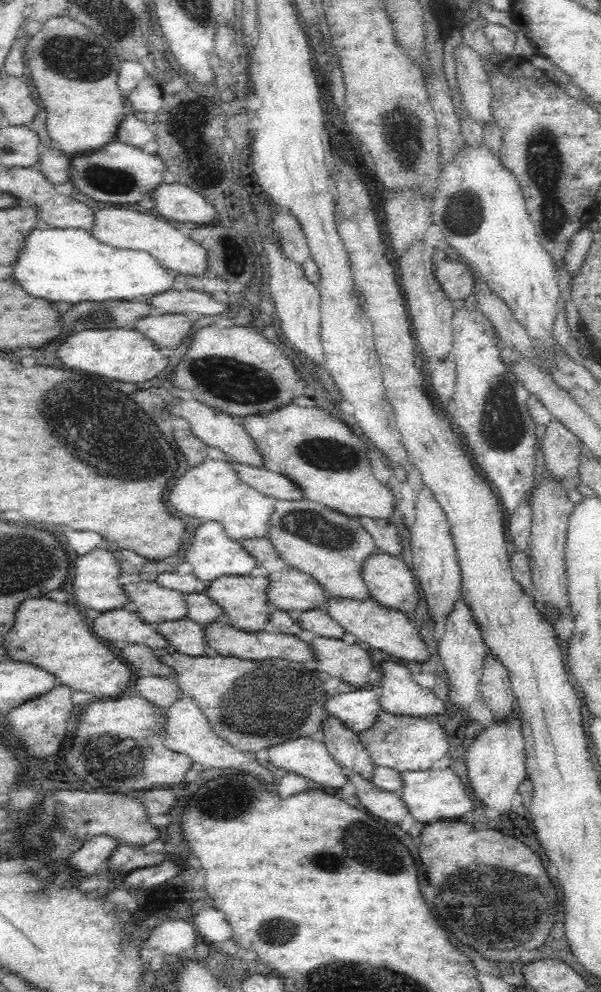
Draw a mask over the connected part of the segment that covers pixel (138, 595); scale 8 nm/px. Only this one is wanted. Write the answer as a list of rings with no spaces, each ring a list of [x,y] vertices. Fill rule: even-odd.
[[[140,581],[124,588],[132,597],[130,609],[138,611],[146,622],[157,625],[167,620],[182,620],[188,617],[190,607],[184,592],[165,588],[156,581]]]

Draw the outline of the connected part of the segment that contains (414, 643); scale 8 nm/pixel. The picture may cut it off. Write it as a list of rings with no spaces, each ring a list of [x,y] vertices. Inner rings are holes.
[[[332,598],[327,610],[333,619],[336,619],[342,627],[346,627],[348,632],[356,636],[357,642],[364,646],[370,645],[374,649],[383,650],[392,656],[418,662],[418,664],[430,662],[428,646],[426,646],[422,634],[418,632],[418,628],[412,624],[411,618],[407,617],[407,613],[395,608],[384,608],[373,598],[364,600],[364,602]]]

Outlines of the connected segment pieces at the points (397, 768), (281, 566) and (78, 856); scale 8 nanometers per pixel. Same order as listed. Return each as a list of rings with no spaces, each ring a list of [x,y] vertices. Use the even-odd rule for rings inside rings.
[[[388,711],[380,714],[378,724],[372,731],[360,735],[364,745],[378,768],[371,780],[378,787],[390,792],[401,792],[404,788],[403,772],[430,770],[438,760],[442,760],[450,750],[448,735],[436,720],[426,720],[424,717],[400,716]]]
[[[267,537],[252,540],[242,539],[239,543],[258,559],[260,565],[267,569],[267,576],[272,580],[268,598],[278,610],[297,614],[318,607],[328,598],[328,594],[324,591],[322,584],[316,580],[316,577],[296,568],[296,565],[288,563],[284,557],[280,556],[274,543]]]
[[[110,833],[93,834],[83,841],[83,845],[69,856],[70,866],[80,870],[83,876],[102,872],[110,866],[114,850],[122,842]]]

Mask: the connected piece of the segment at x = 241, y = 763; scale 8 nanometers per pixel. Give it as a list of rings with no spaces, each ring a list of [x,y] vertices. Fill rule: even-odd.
[[[184,694],[180,702],[172,704],[171,708],[168,708],[168,715],[170,715],[170,718],[168,718],[169,732],[166,735],[168,737],[168,747],[178,752],[186,753],[194,761],[200,762],[205,768],[218,768],[224,773],[240,772],[258,778],[258,780],[278,785],[278,778],[268,768],[264,768],[260,762],[256,762],[248,754],[248,751],[234,747],[234,745],[215,733],[215,728],[212,727],[208,715],[200,709],[200,705],[189,695]]]

